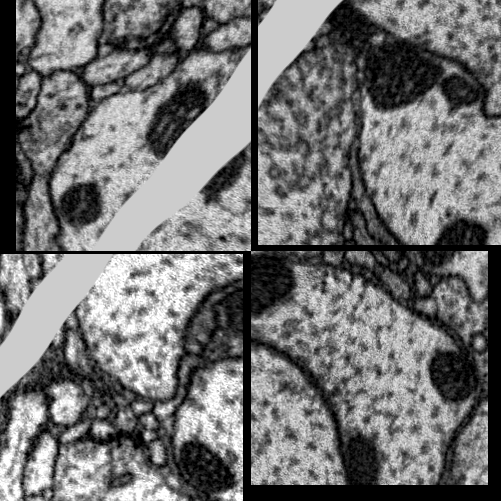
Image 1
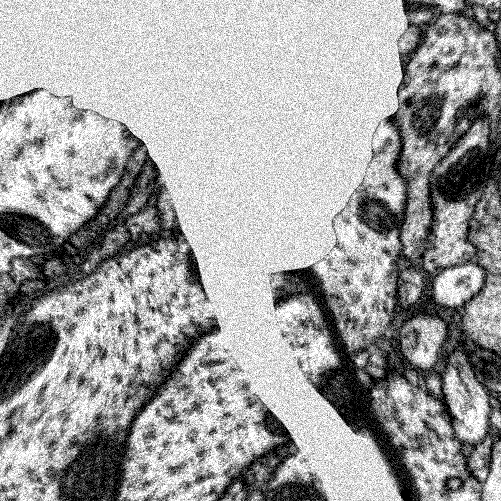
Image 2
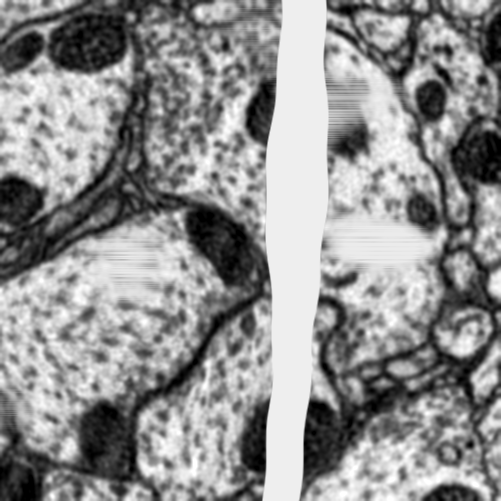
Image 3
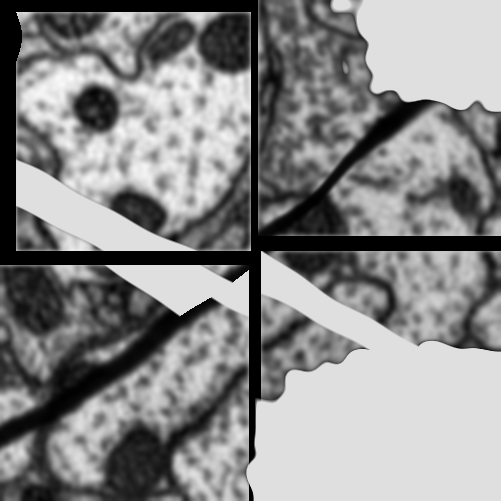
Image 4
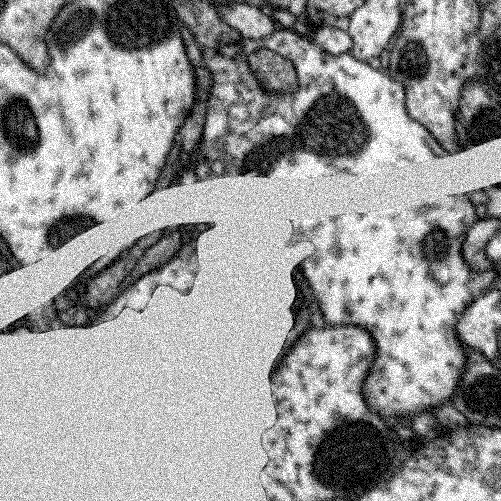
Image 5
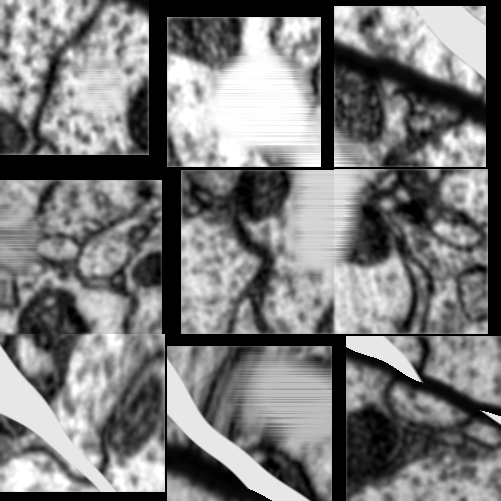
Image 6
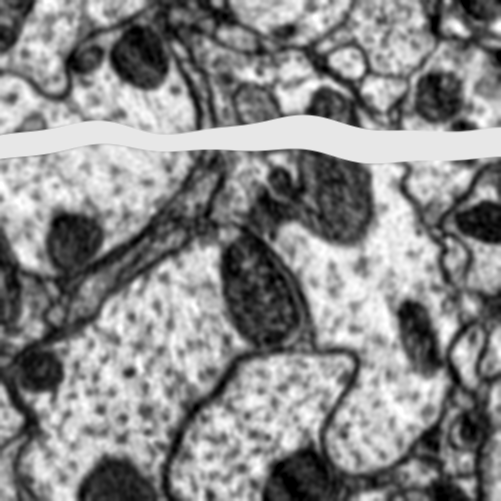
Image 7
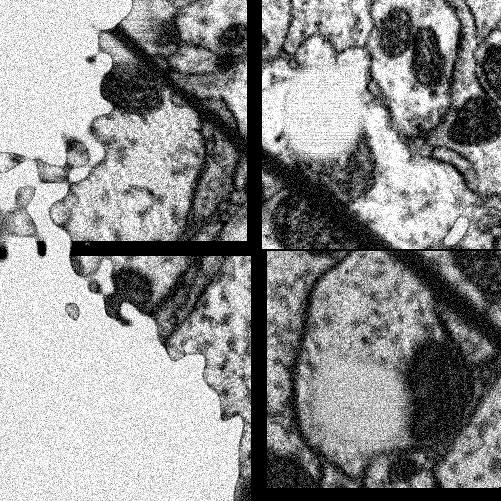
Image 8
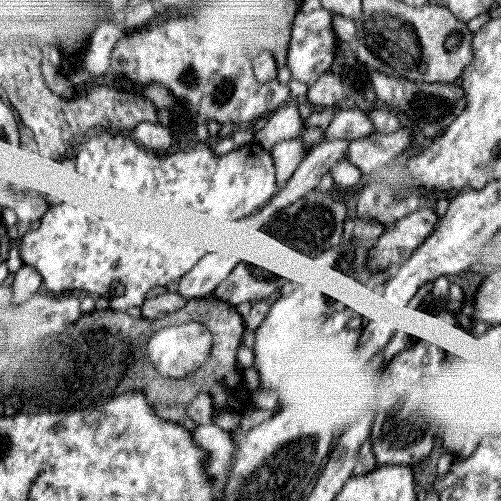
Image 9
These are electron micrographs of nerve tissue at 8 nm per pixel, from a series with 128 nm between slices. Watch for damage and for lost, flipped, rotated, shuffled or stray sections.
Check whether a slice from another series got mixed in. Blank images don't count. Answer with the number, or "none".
9

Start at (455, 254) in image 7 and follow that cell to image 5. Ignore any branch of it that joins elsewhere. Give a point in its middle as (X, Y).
(482, 233)

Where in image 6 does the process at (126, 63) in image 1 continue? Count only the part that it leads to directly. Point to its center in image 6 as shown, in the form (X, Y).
(105, 255)

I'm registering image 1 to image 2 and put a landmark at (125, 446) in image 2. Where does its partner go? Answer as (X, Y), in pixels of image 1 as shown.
(336, 458)

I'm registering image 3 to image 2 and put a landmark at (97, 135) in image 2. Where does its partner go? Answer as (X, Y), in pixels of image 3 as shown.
(85, 106)

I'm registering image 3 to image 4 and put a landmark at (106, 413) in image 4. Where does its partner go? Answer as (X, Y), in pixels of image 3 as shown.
(66, 398)

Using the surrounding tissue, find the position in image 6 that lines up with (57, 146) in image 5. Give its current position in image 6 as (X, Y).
(392, 26)

